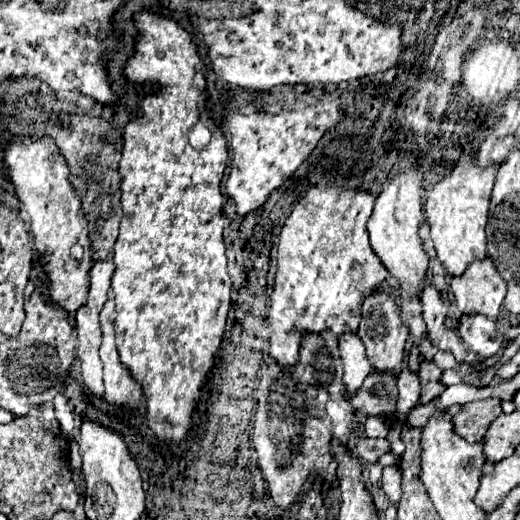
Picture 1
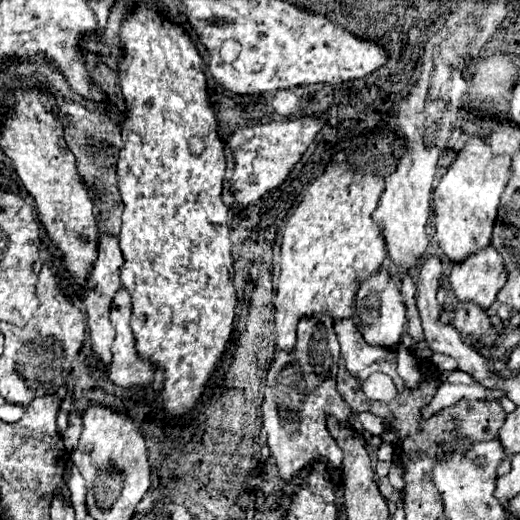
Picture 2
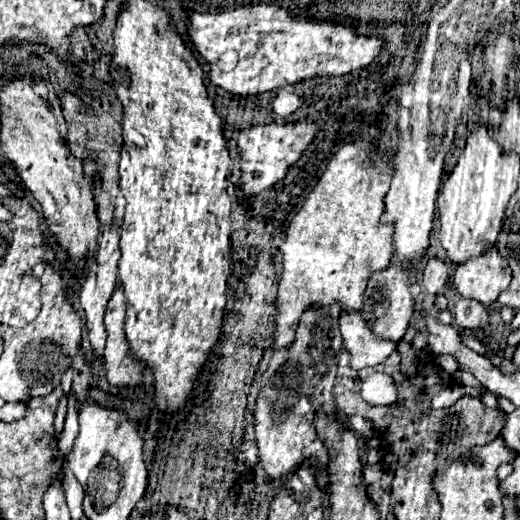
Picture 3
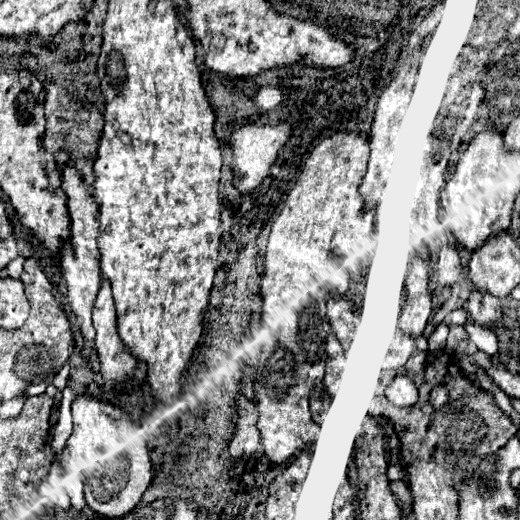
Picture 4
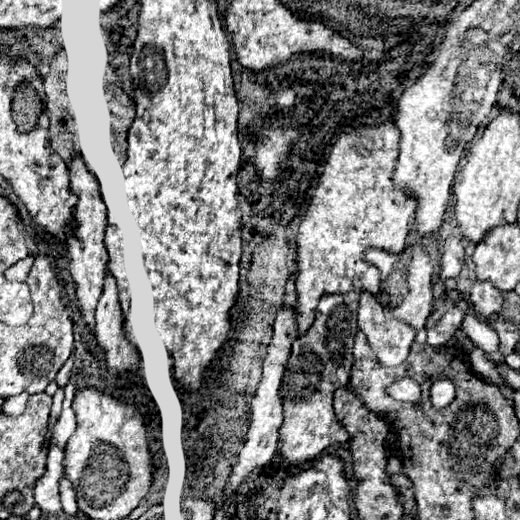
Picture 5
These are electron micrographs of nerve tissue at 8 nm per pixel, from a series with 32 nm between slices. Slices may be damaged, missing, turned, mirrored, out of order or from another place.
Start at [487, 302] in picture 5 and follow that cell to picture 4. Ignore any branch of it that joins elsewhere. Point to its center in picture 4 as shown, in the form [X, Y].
[486, 310]

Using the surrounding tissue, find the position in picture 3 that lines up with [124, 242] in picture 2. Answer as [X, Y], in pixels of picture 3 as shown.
[125, 241]

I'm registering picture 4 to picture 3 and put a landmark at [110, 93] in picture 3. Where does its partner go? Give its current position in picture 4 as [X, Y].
[98, 89]

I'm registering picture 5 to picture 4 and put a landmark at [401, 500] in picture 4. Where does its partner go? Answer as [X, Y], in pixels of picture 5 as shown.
[403, 497]

